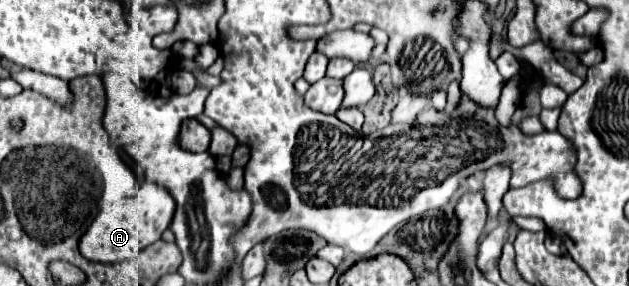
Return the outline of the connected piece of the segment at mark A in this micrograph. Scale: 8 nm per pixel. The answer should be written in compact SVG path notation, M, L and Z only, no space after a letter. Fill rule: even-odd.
M145 182L139 188L137 196L125 198L119 204L115 204L111 210L105 208L97 214L93 224L87 228L85 236L81 236L79 250L83 252L85 258L89 258L93 262L105 262L105 264L137 258L145 246L157 242L161 238L161 234L167 228L167 222L171 222L173 214L175 214L175 200L171 198L171 194L159 184Z

